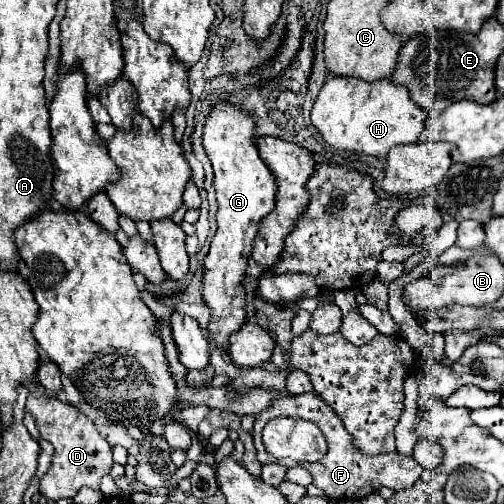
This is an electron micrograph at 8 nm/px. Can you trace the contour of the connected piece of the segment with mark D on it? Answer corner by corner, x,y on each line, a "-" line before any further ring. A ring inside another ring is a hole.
30,394
26,410
36,418
40,436
54,446
54,458
48,472
42,476
40,494
50,500
60,500
74,498
82,486
98,488
100,478
112,468
112,448
98,434
94,422
72,404
64,404
58,398
48,398
42,394

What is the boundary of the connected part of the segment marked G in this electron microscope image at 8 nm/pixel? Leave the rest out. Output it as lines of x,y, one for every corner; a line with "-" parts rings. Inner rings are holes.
220,102
212,110
204,126
202,144
214,168
214,190
218,198
218,230
204,258
206,272
202,276
202,300
212,312
208,332
218,348
228,352
230,334
246,324
246,292
242,288
242,280
248,268
252,242
258,234
258,224
274,208
276,180
258,156
252,118
236,106

